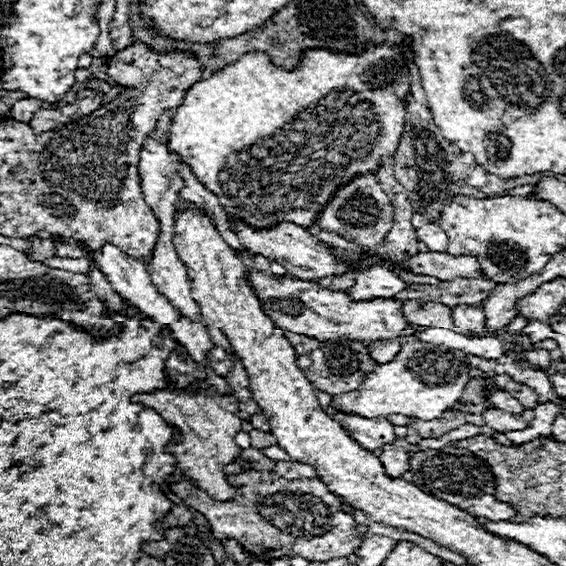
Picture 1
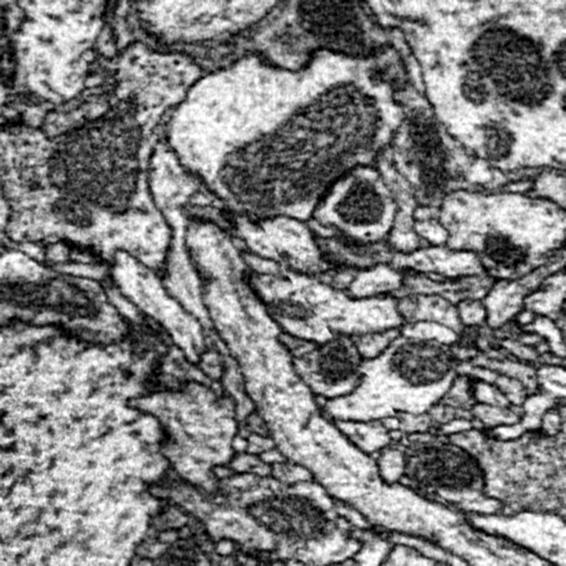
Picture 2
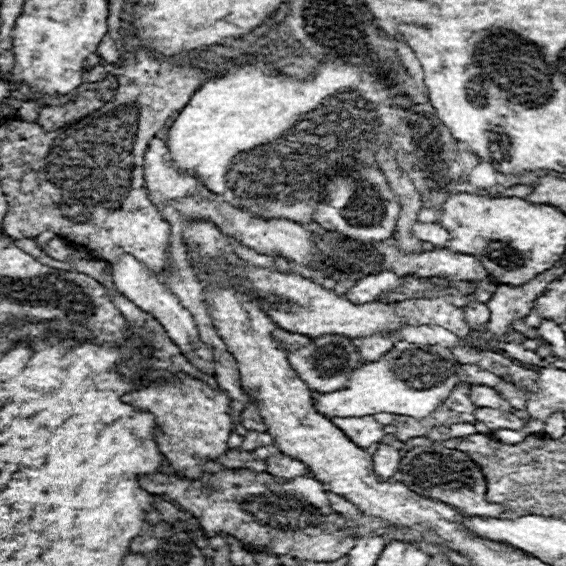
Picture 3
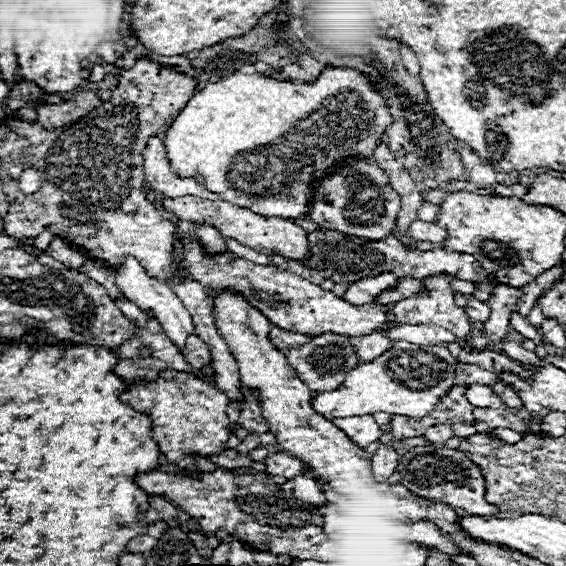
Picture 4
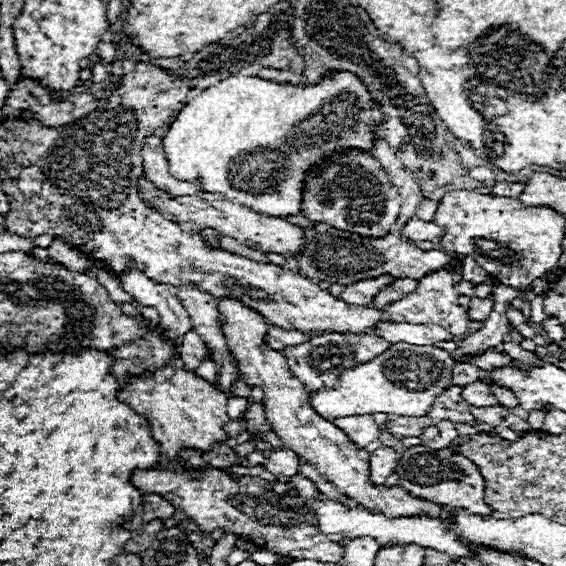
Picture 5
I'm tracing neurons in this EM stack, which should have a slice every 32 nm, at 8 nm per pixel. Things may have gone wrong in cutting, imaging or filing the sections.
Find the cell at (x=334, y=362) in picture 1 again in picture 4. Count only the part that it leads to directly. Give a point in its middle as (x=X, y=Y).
(x=322, y=365)

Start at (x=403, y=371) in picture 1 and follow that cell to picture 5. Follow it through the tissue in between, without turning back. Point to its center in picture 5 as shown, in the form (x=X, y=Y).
(x=405, y=380)

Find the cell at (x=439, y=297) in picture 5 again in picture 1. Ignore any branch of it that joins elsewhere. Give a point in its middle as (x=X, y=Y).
(x=431, y=314)

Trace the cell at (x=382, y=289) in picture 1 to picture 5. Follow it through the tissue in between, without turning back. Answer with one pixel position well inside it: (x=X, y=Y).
(x=362, y=293)

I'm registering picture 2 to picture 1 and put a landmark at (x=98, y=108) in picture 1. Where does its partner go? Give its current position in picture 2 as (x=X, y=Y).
(x=108, y=113)

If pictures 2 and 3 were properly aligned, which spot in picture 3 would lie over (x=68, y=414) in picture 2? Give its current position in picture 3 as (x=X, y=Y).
(x=64, y=410)

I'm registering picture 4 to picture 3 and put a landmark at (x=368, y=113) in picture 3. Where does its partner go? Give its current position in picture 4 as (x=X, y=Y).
(x=368, y=113)

